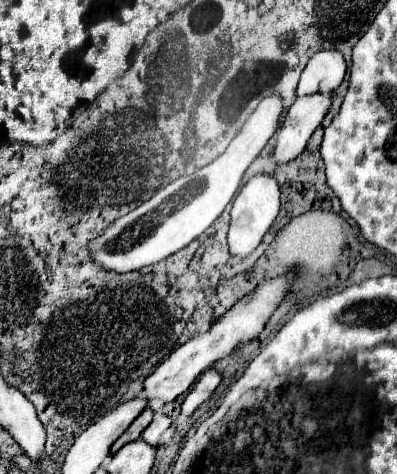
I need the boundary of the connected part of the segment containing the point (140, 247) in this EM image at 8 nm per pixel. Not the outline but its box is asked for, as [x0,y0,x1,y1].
[89,96,283,272]

